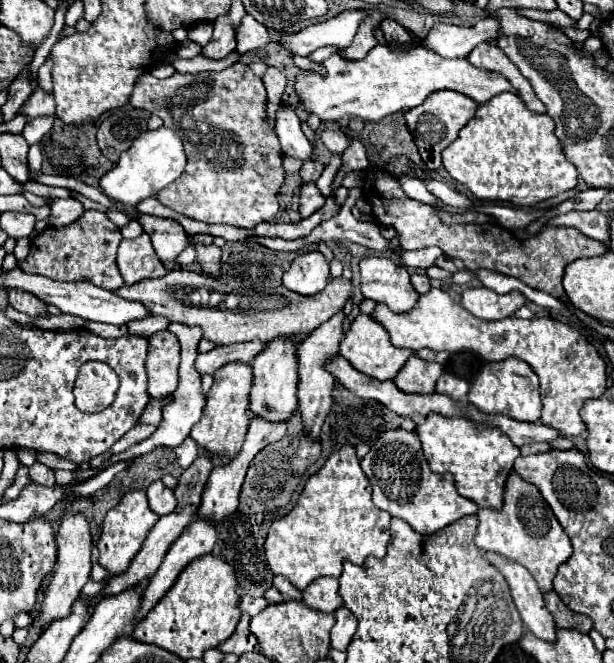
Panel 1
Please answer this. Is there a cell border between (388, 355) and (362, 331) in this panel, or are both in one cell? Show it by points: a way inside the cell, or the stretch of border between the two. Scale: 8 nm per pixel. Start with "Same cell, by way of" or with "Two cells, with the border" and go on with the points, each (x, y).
Same cell, by way of (384, 338)

